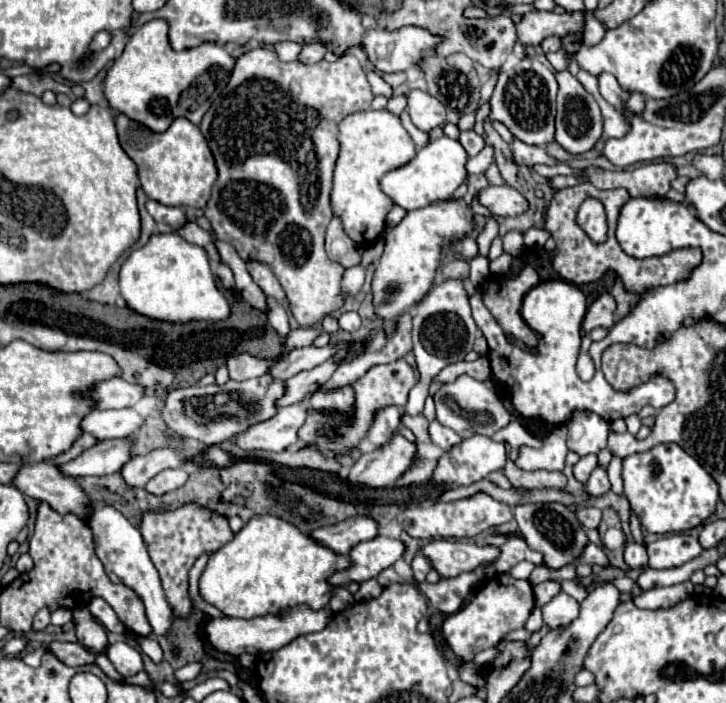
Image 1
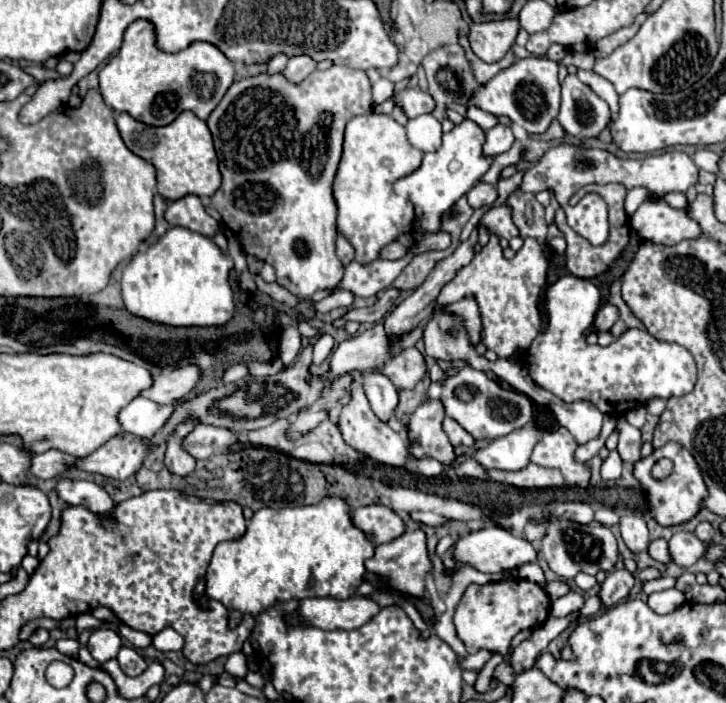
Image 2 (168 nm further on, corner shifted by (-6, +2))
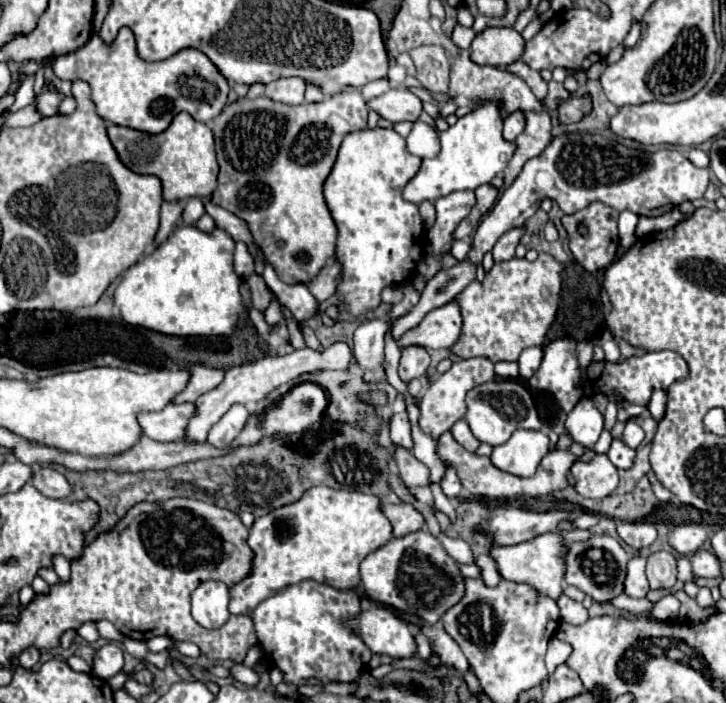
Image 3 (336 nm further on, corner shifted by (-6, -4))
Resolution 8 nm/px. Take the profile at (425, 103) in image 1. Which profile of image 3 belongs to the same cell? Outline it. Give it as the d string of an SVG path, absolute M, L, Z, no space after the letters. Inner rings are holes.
M408 88L388 90L384 96L370 100L368 106L390 122L414 122L422 112L422 100Z

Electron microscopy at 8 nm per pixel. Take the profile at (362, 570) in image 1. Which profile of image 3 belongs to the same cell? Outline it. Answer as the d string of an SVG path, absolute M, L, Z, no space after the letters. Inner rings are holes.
M426 528L404 538L392 538L360 564L364 594L384 606L410 612L426 622L436 622L464 596L464 576L444 546Z

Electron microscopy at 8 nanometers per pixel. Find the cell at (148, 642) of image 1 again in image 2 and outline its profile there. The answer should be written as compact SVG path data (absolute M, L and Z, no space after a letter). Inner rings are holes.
M120 624L120 626L118 626L118 632L120 632L122 636L126 636L126 640L130 640L134 646L148 646L148 644L150 644L150 636L148 636L148 634L138 632L138 630L134 630L134 628L126 626L126 624Z

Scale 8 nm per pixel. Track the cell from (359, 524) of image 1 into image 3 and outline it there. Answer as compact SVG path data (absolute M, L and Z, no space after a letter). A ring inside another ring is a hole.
M384 504L380 510L392 524L394 538L404 538L412 532L418 532L424 526L424 518L410 504Z

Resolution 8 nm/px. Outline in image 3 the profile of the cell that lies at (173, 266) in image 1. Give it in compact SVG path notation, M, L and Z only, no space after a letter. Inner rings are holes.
M180 224L168 240L158 246L150 256L144 256L124 274L122 282L114 292L114 304L120 308L122 318L132 326L144 326L160 334L170 336L230 336L238 314L244 308L240 296L240 278L236 278L232 268L234 240L222 232L214 230L206 234L196 226Z

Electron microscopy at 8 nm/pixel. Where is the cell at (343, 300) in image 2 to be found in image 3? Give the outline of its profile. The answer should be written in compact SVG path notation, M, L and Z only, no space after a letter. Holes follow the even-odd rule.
M266 264L262 276L264 276L266 286L270 286L274 290L274 294L278 296L282 306L288 308L298 322L310 320L320 312L320 302L310 294L310 290L304 284L288 286L288 284L280 282L270 264Z

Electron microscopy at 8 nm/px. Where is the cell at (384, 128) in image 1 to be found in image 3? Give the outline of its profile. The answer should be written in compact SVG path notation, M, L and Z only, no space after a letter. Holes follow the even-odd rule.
M364 128L350 132L338 152L338 160L324 182L324 198L338 226L336 258L342 264L342 282L338 286L340 300L348 304L354 316L374 310L380 300L380 290L390 284L400 284L416 272L420 258L424 256L426 230L418 214L418 206L402 200L402 188L420 170L420 158L406 150L406 142L392 128Z

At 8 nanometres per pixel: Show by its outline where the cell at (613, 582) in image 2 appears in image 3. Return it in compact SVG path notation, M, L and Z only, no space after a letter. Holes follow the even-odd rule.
M634 556L628 562L628 572L626 572L626 580L624 580L624 594L628 594L630 598L644 598L646 592L650 590L646 574L644 574L644 564L646 564L646 560L642 556Z

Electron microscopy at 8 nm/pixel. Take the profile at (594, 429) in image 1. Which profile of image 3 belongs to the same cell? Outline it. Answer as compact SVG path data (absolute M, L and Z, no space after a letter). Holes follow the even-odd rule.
M590 398L580 400L568 414L566 414L566 430L574 438L574 442L592 448L600 434L602 434L602 414L594 406Z

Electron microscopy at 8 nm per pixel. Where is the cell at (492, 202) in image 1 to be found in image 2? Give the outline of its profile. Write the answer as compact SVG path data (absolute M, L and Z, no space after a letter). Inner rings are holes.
M478 182L476 186L472 186L466 194L468 198L468 204L472 208L480 208L480 206L492 206L494 200L496 200L496 188L492 184L486 184L486 182Z

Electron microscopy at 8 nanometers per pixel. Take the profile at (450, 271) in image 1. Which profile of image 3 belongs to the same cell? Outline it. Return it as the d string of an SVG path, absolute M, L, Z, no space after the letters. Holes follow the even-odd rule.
M540 252L534 262L512 258L506 262L494 262L484 280L472 280L454 302L460 306L464 328L460 342L452 348L462 358L482 356L490 362L516 362L522 350L540 346L552 326L558 310L562 264Z

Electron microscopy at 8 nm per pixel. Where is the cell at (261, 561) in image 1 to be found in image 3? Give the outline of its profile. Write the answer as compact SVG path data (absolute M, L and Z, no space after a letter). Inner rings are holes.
M314 486L312 490L304 492L300 502L282 506L280 510L272 510L270 514L256 518L250 528L250 548L254 552L250 574L240 580L238 584L228 586L230 614L252 614L260 600L268 598L282 586L298 582L302 578L316 580L320 584L328 584L336 590L352 590L360 584L360 562L380 546L384 546L392 538L392 526L380 514L380 502L376 496L368 496L362 492L348 492L348 490L332 490L328 486Z

